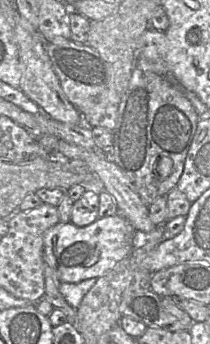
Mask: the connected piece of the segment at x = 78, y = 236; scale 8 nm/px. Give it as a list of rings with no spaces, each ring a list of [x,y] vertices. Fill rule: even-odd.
[[[121,215],[99,217],[92,224],[78,227],[72,223],[59,222],[44,235],[44,261],[50,266],[61,283],[79,283],[91,278],[99,278],[125,259],[134,250],[135,229]]]

